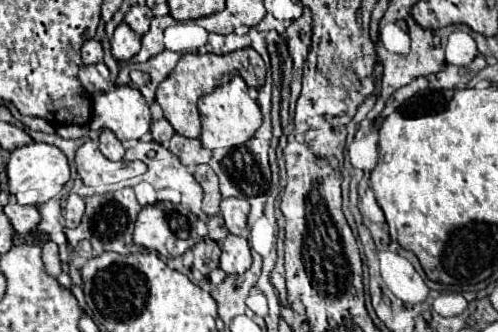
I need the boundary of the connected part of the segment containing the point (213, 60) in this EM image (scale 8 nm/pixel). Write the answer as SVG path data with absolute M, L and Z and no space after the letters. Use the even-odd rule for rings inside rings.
M252 47L238 49L238 51L232 51L226 55L216 55L216 53L204 53L204 55L186 53L186 55L182 55L178 65L174 67L174 71L156 89L156 101L160 103L164 117L170 121L174 131L184 135L184 137L198 137L200 129L202 129L200 115L196 109L198 99L206 93L212 93L216 87L226 85L234 73L244 77L248 87L260 89L264 85L266 67L264 67L262 57Z

